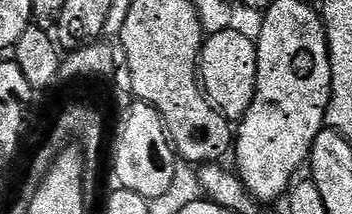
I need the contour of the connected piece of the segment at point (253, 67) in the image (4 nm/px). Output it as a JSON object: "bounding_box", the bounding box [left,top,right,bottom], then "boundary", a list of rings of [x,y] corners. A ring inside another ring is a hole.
{"bounding_box":[199,28,257,120],"boundary":[[[234,28],[208,35],[201,47],[199,63],[199,77],[206,98],[230,120],[239,120],[245,115],[257,91],[257,44],[250,35],[248,38],[239,30]]]}

